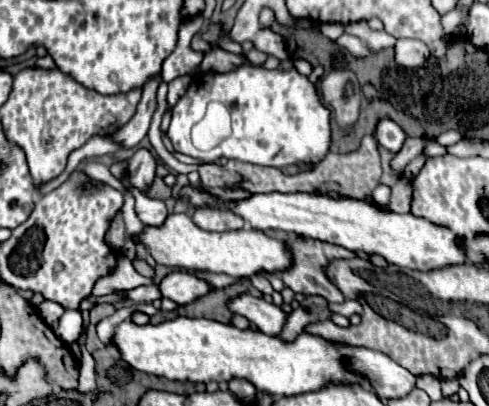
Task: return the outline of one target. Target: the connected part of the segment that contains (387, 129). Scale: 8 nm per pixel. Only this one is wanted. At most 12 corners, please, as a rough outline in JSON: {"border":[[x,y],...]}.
{"border":[[382,119],[374,137],[382,147],[398,153],[406,139],[394,121]]}

